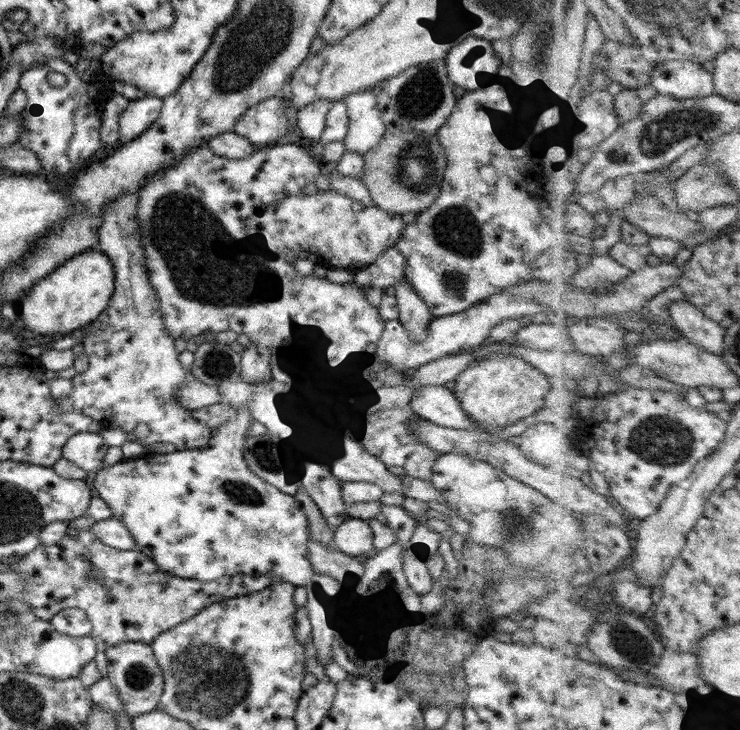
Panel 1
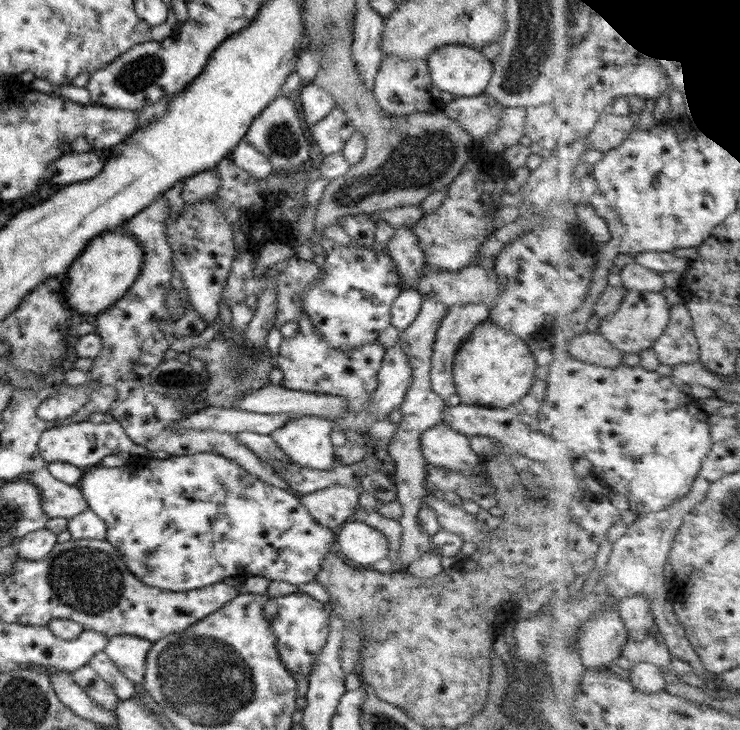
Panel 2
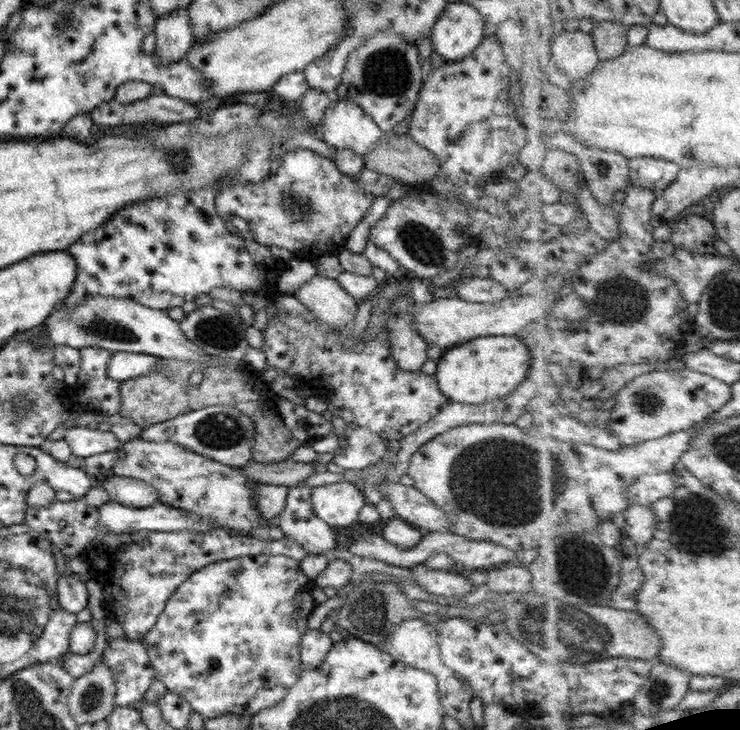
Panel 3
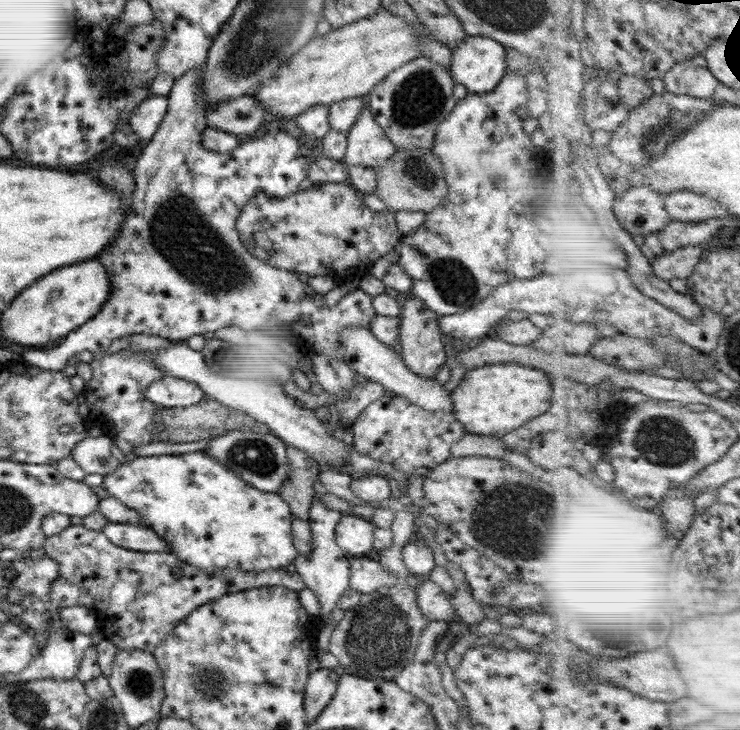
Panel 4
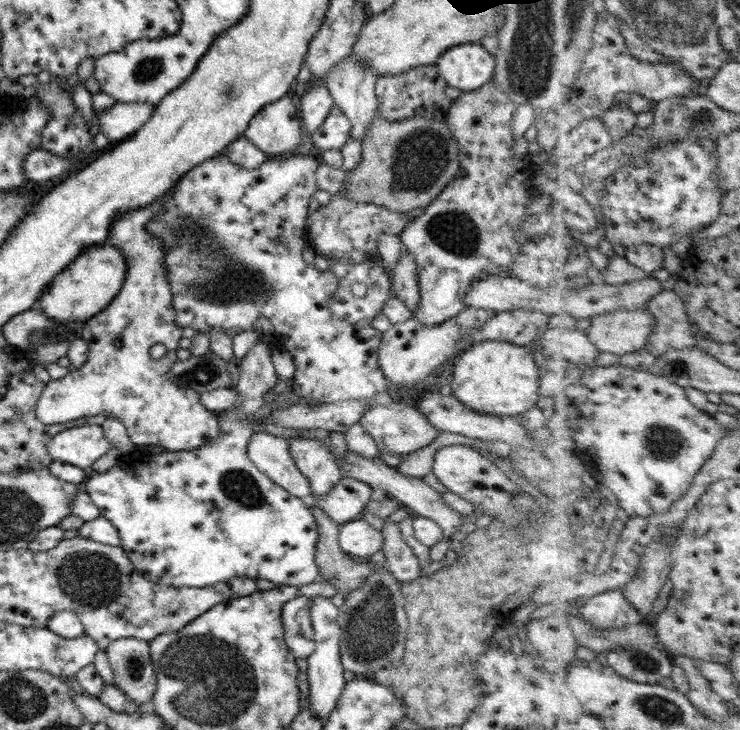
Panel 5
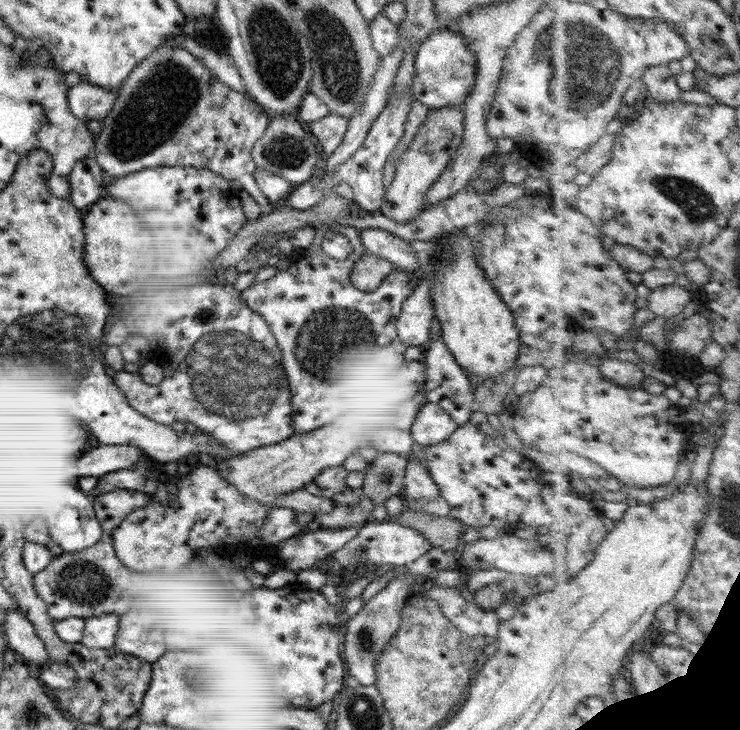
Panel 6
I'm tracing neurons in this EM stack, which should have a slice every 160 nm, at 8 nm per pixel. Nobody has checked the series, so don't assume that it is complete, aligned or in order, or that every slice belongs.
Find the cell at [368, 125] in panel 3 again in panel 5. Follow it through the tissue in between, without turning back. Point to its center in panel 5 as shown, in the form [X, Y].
[350, 84]

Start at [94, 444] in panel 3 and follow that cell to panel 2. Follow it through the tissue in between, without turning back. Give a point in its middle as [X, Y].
[84, 444]

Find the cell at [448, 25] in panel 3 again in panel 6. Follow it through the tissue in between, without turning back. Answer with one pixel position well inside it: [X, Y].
[444, 72]

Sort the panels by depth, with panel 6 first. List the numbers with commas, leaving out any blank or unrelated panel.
6, 2, 5, 1, 4, 3

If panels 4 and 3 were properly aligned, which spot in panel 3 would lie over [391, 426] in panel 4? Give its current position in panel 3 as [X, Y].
[374, 394]

